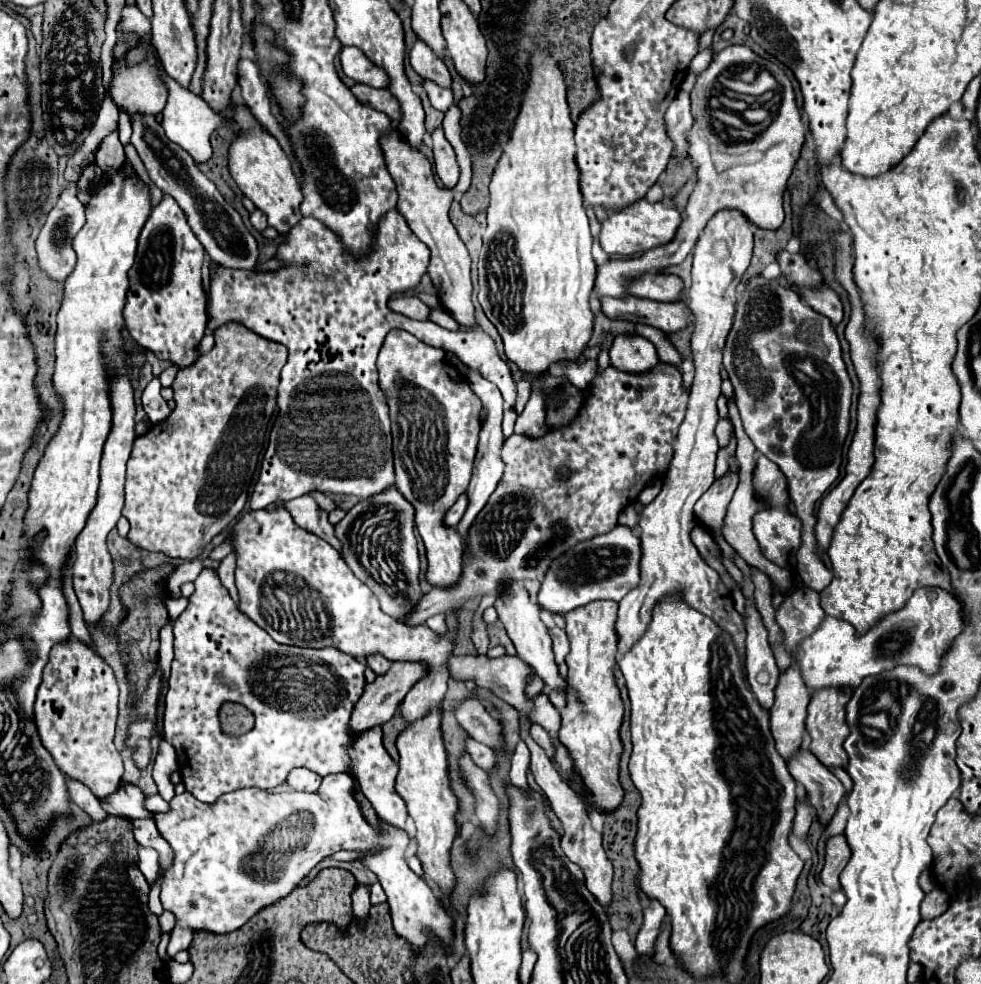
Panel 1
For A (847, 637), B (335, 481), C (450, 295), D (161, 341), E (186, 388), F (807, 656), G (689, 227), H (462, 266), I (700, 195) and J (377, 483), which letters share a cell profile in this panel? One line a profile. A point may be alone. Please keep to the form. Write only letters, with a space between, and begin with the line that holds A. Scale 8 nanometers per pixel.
A F
B J
C H
D
E
G I

